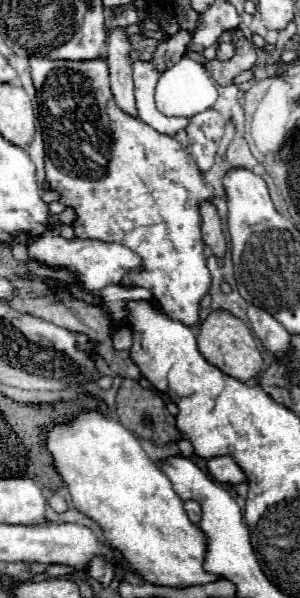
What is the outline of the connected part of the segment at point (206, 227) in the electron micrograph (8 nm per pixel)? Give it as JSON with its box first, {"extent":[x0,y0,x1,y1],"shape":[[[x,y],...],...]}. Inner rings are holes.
{"extent":[198,201,226,257],"shape":[[[202,201],[198,205],[198,211],[200,211],[200,217],[202,217],[204,243],[212,249],[212,253],[216,257],[222,257],[224,251],[226,251],[226,239],[224,239],[222,223],[220,223],[220,217],[218,217],[218,211],[216,211],[214,203],[212,201]]]}

